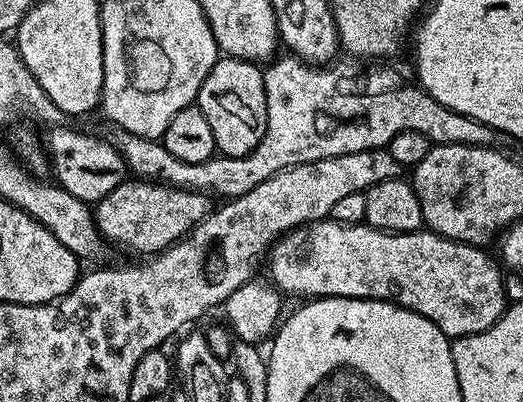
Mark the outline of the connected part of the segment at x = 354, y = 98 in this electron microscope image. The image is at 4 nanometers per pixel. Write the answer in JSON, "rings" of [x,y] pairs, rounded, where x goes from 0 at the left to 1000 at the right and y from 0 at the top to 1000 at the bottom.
{"rings":[[[532,139],[503,172],[505,219],[512,249],[512,308],[505,318],[505,338],[497,358],[474,388],[428,393],[411,388],[382,408],[359,408],[352,398],[337,398],[329,378],[321,378],[308,351],[291,343],[270,343],[243,323],[220,321],[214,336],[218,366],[241,400],[241,420],[258,445],[300,448],[314,463],[335,463],[346,473],[375,473],[396,488],[419,483],[419,495],[438,498],[467,488],[467,478],[482,478],[489,458],[505,458],[512,438],[528,438],[553,413],[589,408],[604,398],[620,398],[635,388],[658,388],[665,378],[690,373],[728,373],[744,366],[750,338],[757,328],[811,328],[824,358],[895,358],[897,363],[945,363],[956,336],[933,308],[918,308],[918,299],[902,299],[870,274],[849,269],[837,249],[826,249],[818,229],[790,201],[774,204],[761,174],[736,174],[723,164],[706,174],[694,147],[685,139],[654,139],[621,164],[593,164],[587,154],[560,139]]]}

